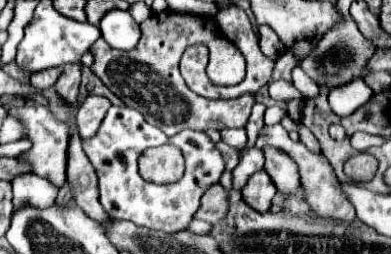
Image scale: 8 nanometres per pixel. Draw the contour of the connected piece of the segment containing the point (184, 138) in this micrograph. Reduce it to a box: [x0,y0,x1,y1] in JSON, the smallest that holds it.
[82,106,224,230]

